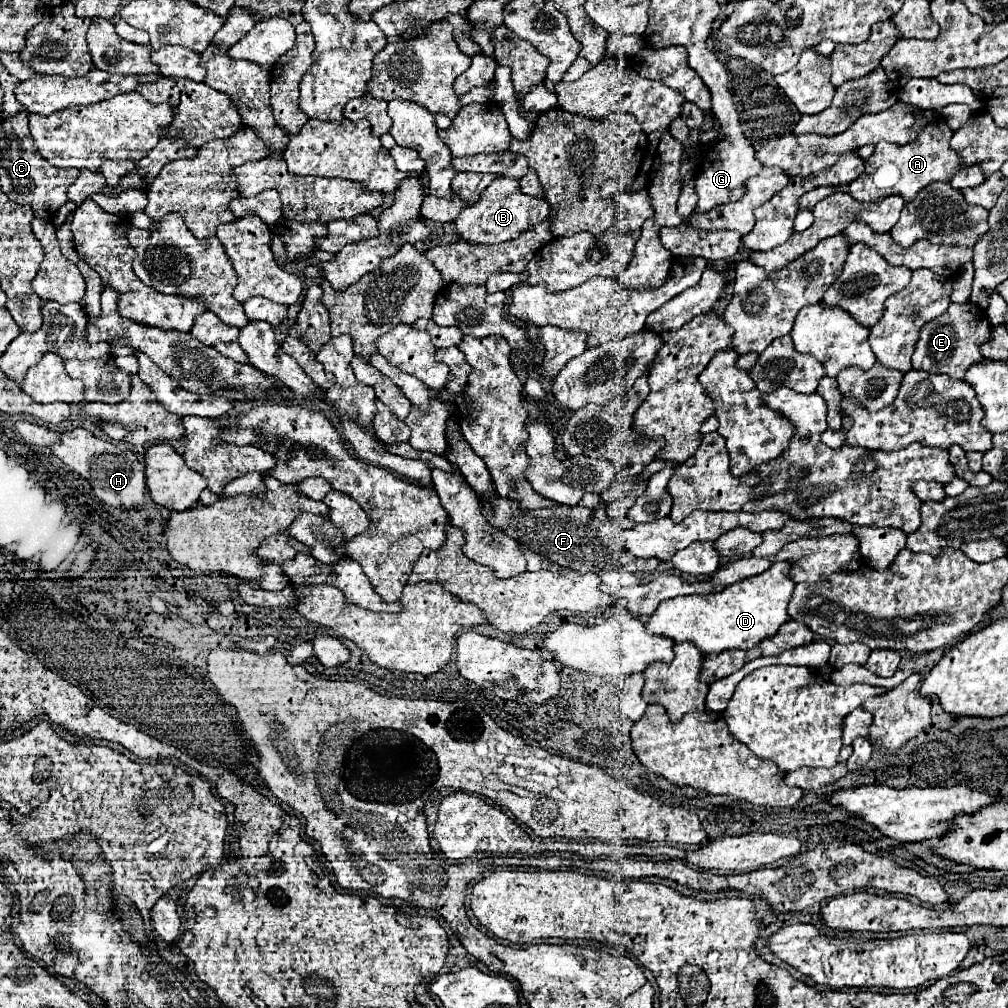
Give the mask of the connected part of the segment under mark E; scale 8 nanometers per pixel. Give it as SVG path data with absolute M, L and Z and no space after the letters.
M971 302L951 304L945 314L927 322L921 328L913 354L913 368L933 374L947 374L951 378L963 380L965 368L983 358L979 346L981 342L987 340L987 336L989 336L989 320L981 308L977 308Z

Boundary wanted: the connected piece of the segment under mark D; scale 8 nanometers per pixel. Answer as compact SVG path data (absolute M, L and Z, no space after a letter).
M789 560L775 562L763 574L731 584L721 592L665 600L665 604L659 604L659 608L653 612L645 628L649 634L661 634L673 638L675 642L693 642L703 654L719 654L731 648L751 650L761 640L775 636L779 626L789 620L787 604L795 588L795 582L787 574L791 566L793 564Z

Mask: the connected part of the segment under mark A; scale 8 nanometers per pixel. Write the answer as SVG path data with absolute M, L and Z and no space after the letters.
M935 120L933 124L925 126L925 132L921 132L921 136L917 136L917 140L913 140L911 144L897 146L889 142L879 142L875 146L875 152L865 160L863 174L849 184L849 194L859 202L873 202L875 198L885 198L893 194L909 202L925 186L933 182L949 182L961 168L961 156L949 146L951 134L953 130L943 120Z

